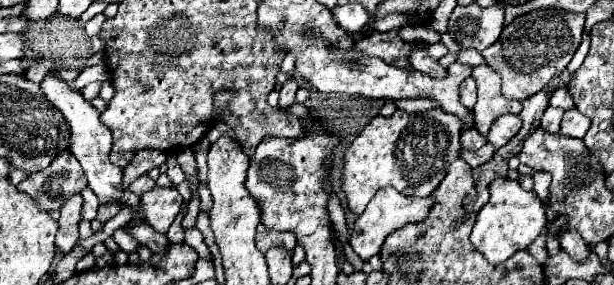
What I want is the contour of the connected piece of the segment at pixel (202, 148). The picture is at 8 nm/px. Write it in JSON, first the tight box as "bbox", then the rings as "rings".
{"bbox":[192,136,210,183],"rings":[[[204,136],[199,142],[197,142],[193,147],[192,151],[198,165],[198,178],[202,183],[208,182],[208,166],[207,166],[207,153],[210,148],[210,142],[206,136]]]}

